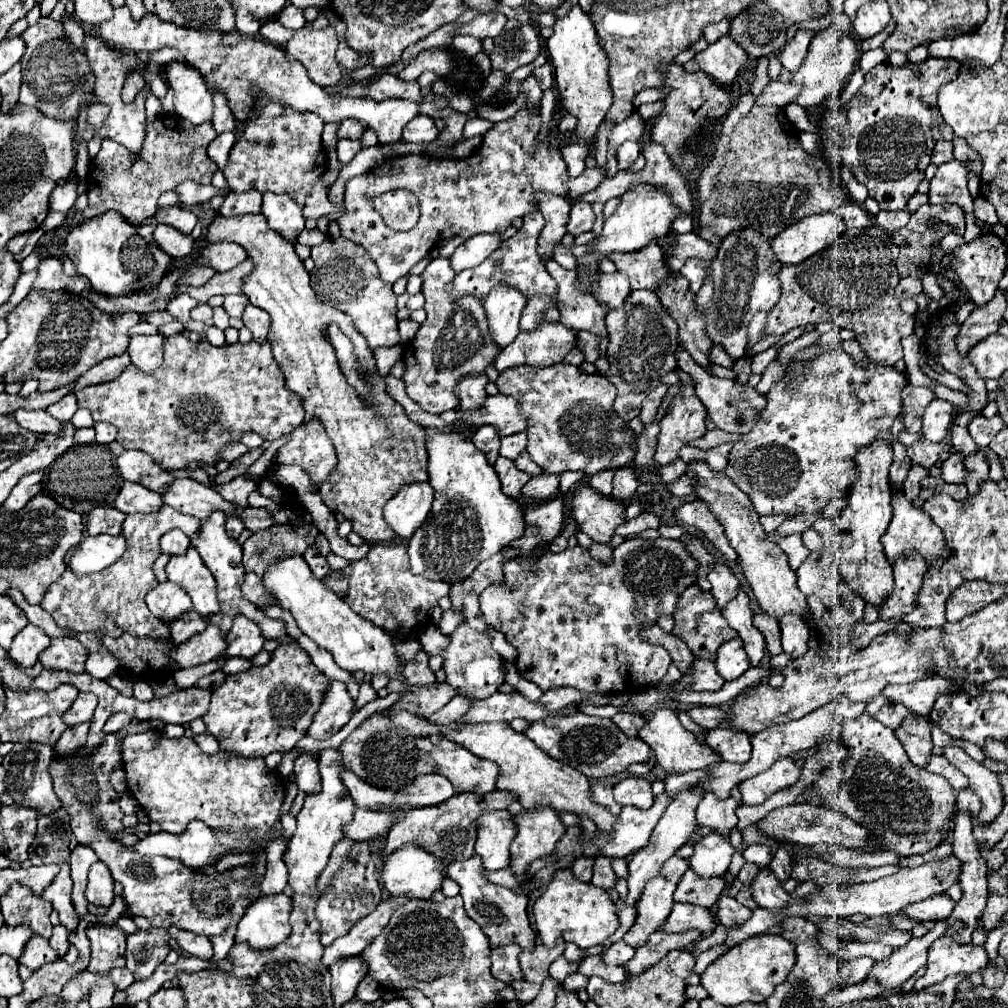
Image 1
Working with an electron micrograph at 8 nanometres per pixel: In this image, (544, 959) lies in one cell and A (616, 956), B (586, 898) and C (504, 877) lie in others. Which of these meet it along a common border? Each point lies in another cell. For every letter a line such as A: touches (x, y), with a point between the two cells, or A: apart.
A: apart
B: touches (549, 946)
C: apart

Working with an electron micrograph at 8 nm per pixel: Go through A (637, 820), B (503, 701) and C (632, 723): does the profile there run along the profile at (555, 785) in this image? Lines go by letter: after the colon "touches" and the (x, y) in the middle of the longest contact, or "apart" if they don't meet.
A: touches (612, 829)
B: touches (485, 721)
C: apart

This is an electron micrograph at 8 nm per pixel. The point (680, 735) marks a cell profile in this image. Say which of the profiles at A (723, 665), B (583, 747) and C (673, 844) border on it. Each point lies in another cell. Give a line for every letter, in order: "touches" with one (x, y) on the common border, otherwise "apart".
A: apart
B: touches (648, 746)
C: touches (686, 772)

